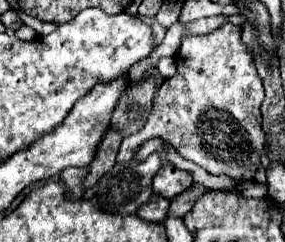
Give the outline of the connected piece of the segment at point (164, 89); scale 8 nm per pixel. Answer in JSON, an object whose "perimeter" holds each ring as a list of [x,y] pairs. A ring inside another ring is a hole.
{"perimeter":[[[226,23],[208,35],[186,35],[182,37],[182,47],[176,55],[178,71],[172,79],[166,79],[158,89],[154,99],[154,107],[146,125],[136,133],[128,135],[118,151],[118,161],[128,163],[138,147],[152,139],[160,137],[168,141],[184,159],[200,165],[212,175],[230,175],[234,179],[254,179],[254,173],[260,165],[260,153],[264,145],[264,131],[262,131],[262,115],[260,105],[264,101],[264,87],[262,79],[256,73],[254,57],[250,49],[242,43],[242,29],[238,25]]]}

